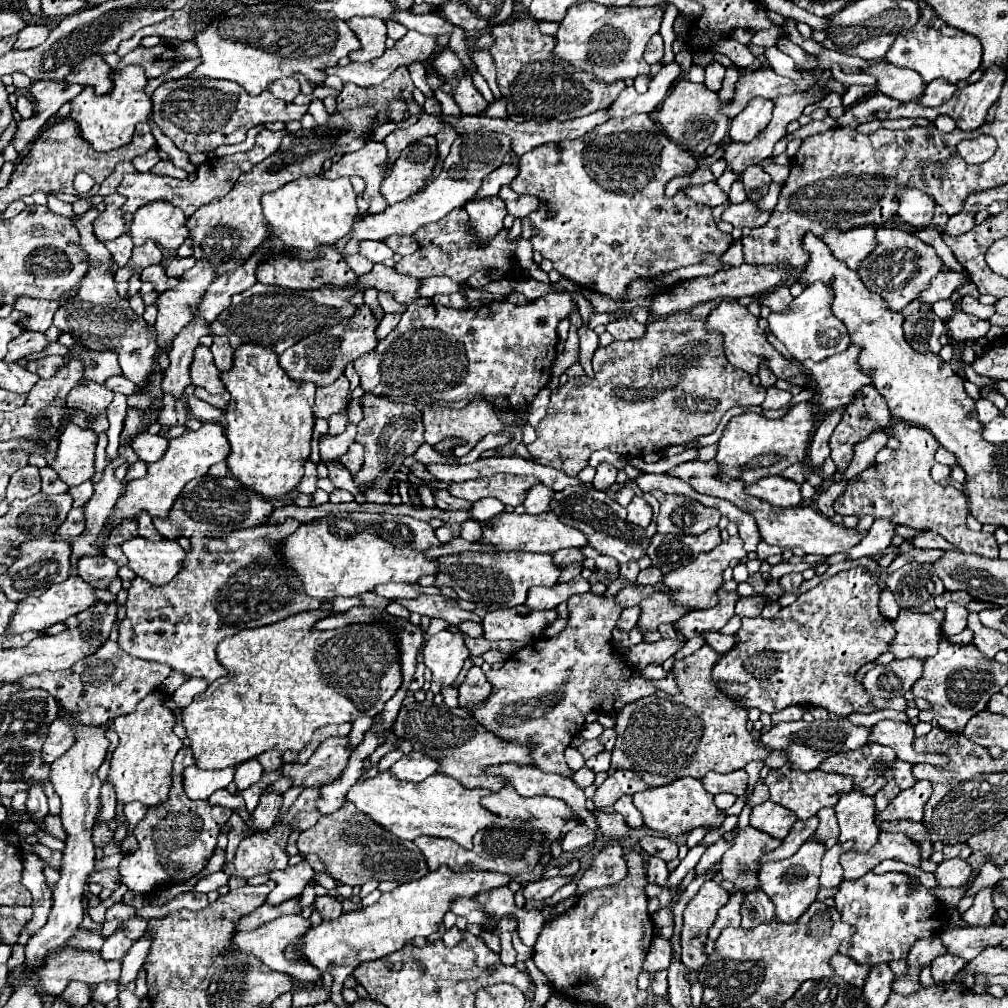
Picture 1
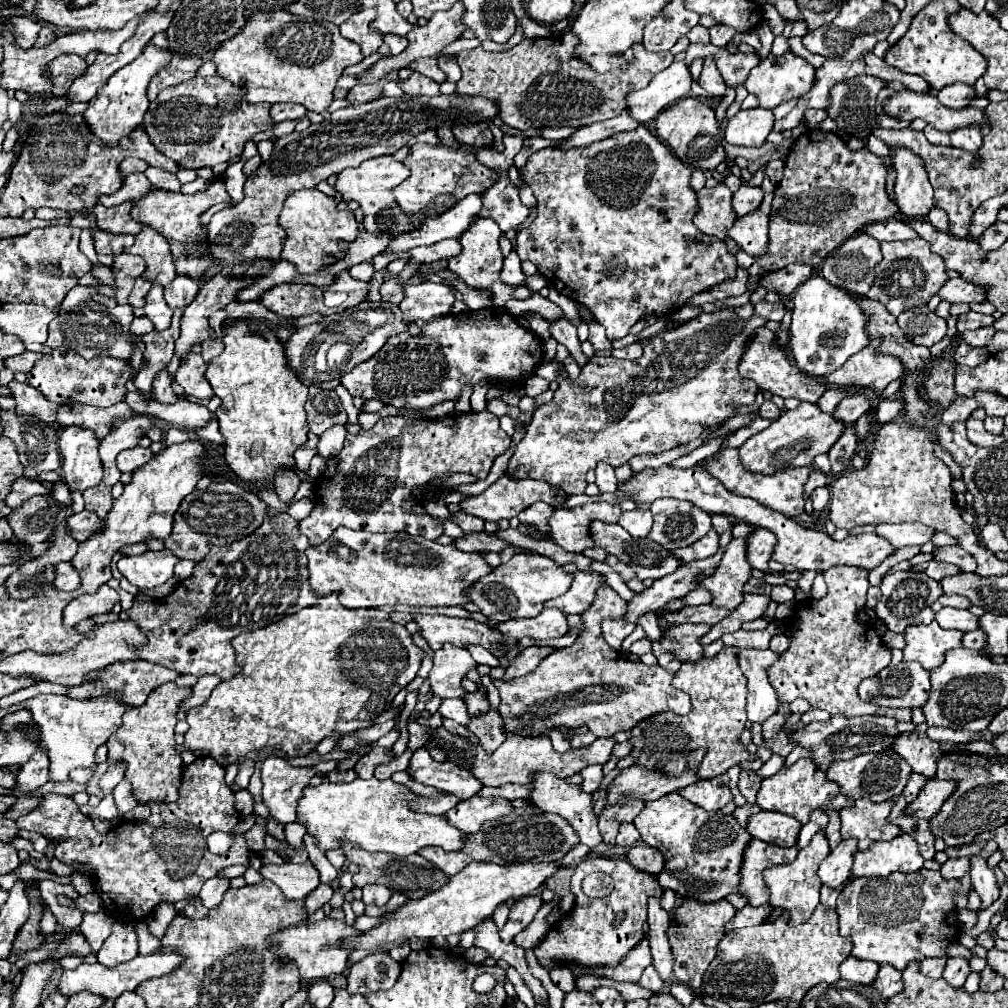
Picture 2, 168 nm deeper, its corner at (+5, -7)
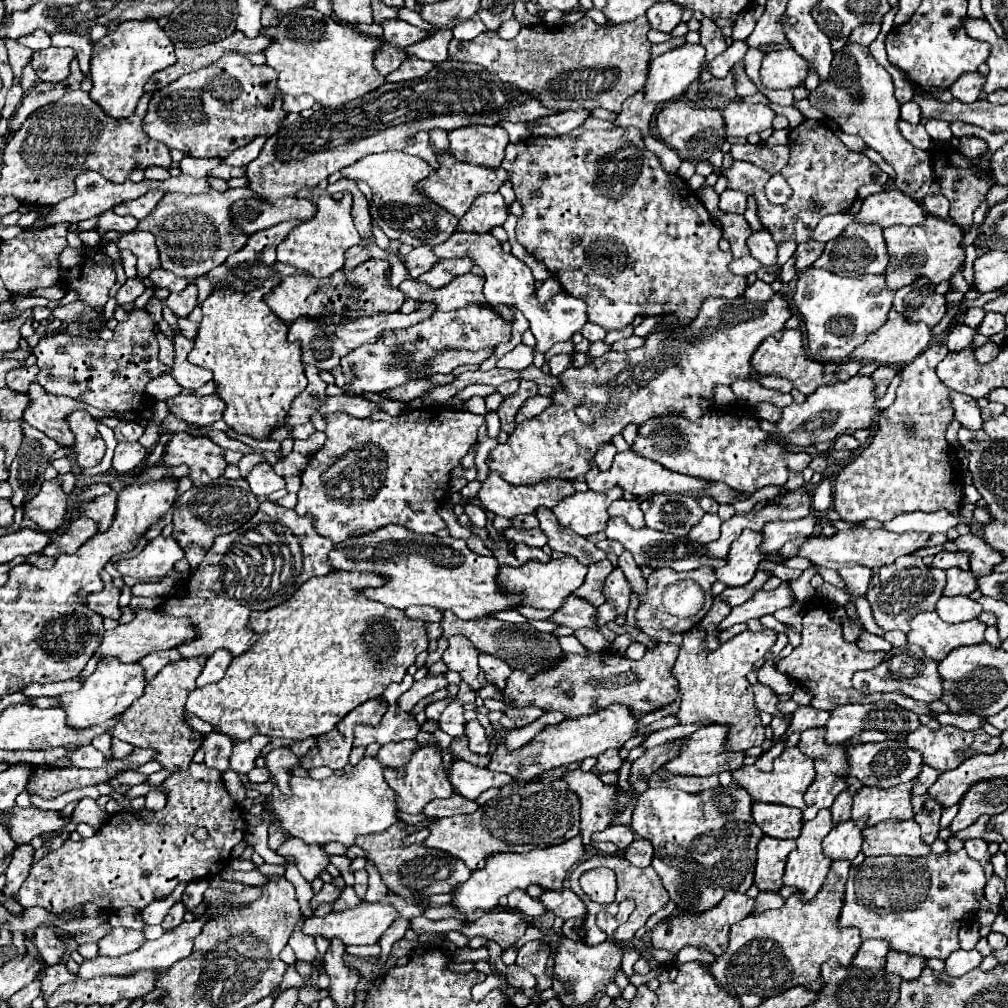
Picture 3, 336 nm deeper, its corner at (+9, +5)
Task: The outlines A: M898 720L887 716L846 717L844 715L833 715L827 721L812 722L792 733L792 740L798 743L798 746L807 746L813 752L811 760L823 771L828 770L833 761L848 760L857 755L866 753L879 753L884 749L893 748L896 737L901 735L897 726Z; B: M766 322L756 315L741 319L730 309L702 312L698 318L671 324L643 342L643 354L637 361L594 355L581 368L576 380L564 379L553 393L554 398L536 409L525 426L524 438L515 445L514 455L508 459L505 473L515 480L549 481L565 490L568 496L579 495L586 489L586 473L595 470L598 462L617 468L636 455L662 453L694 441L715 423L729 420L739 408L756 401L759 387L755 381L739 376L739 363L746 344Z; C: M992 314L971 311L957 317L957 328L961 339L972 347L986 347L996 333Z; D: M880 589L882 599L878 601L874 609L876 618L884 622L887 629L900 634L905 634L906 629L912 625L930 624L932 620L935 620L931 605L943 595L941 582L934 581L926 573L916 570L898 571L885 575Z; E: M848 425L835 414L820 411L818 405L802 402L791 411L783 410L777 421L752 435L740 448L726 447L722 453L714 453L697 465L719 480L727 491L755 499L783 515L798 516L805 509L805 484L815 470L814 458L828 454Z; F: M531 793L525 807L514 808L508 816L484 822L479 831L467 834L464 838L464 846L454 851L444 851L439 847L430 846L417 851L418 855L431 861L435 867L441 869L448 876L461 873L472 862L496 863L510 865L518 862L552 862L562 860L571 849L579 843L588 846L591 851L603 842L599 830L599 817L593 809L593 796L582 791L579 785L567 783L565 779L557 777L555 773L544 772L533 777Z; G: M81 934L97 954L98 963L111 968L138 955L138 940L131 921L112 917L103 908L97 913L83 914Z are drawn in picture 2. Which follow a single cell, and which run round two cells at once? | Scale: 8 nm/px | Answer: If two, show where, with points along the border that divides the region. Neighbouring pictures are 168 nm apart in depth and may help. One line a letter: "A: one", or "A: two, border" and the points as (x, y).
A: one
B: one
C: two, border (992, 326), (987, 325), (968, 329), (960, 334)
D: one
E: two, border (739, 448), (738, 460), (751, 471), (773, 473), (789, 467), (812, 464)
F: two, border (529, 800), (539, 808), (548, 812), (556, 812), (562, 816), (574, 829), (581, 842)
G: two, border (116, 919), (111, 924), (109, 935), (101, 944), (97, 954)

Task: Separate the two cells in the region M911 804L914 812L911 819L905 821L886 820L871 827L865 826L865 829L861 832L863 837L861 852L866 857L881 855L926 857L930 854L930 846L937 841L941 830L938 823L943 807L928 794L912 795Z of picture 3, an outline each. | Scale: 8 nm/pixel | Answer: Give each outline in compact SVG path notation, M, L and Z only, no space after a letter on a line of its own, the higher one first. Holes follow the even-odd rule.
M928 794L912 795L911 804L914 812L913 819L921 828L921 839L926 846L932 846L937 841L941 830L938 823L943 807Z
M913 818L905 821L886 820L862 830L861 852L866 857L881 855L926 857L930 846L921 839L921 828Z

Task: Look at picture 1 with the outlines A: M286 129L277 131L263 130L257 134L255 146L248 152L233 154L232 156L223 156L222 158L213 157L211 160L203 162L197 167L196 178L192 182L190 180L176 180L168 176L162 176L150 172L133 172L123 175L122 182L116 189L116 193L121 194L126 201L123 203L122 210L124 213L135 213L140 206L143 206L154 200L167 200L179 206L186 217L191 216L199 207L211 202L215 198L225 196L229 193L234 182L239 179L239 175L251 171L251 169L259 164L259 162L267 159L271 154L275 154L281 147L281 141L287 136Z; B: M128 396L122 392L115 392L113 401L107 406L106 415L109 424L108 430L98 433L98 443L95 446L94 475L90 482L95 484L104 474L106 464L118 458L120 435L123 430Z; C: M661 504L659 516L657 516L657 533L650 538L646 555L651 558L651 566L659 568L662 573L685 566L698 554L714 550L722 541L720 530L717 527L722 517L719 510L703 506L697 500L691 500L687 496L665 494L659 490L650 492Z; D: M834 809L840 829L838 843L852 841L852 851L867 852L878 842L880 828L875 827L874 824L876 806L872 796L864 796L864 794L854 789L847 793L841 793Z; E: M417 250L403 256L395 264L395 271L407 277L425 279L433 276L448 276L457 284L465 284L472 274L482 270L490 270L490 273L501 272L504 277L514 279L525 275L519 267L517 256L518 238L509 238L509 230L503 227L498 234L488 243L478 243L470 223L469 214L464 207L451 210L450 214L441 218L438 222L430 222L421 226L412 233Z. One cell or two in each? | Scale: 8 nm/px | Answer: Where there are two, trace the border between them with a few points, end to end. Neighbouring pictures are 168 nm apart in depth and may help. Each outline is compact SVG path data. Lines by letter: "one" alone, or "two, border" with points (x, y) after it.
A: one
B: two, border (106, 431), (108, 441), (105, 459), (108, 462)
C: two, border (716, 527), (713, 526), (699, 534), (657, 533)
D: one
E: one

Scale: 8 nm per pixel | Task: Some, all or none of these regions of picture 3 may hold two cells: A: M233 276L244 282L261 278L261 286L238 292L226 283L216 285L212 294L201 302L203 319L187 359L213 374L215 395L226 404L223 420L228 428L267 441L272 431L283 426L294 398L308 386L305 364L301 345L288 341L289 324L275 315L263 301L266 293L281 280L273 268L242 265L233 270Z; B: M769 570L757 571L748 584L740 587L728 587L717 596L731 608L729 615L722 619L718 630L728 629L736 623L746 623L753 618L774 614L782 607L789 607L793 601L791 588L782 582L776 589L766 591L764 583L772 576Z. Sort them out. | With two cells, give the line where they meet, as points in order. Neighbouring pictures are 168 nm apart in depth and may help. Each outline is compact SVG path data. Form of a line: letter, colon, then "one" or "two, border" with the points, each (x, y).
A: one
B: two, border (762, 589), (760, 588), (751, 597), (731, 608)

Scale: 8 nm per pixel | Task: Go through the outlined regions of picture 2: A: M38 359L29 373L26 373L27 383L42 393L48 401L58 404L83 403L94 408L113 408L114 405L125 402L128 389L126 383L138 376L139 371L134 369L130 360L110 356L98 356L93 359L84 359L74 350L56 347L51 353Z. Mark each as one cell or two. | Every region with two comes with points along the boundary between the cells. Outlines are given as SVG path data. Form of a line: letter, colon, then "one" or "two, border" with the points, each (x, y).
A: one

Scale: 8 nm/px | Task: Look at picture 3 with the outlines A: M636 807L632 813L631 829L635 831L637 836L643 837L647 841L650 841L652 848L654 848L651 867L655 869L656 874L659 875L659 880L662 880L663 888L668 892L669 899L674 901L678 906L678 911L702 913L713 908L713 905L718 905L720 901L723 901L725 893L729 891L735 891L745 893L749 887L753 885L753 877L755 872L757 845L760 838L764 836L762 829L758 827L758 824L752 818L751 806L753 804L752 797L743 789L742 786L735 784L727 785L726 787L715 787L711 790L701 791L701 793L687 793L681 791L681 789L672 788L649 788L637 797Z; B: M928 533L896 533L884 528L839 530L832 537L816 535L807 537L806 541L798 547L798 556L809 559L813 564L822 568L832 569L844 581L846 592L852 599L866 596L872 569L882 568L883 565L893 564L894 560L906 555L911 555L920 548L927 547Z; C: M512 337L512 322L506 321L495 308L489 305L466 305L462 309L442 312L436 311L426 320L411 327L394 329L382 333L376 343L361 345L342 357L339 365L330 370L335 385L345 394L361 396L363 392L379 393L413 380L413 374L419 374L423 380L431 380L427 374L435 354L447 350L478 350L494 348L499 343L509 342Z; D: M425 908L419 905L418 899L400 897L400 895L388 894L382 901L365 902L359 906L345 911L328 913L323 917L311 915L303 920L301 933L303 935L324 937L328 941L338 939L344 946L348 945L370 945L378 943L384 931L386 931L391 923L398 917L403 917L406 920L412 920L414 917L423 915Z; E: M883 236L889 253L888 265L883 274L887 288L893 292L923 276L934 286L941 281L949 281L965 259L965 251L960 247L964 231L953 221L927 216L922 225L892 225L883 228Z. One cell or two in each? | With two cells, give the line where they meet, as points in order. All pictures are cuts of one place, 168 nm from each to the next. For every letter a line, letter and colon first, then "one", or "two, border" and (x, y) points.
A: one
B: two, border (871, 570), (861, 564), (855, 564), (843, 566), (836, 571)
C: one
D: one
E: one

